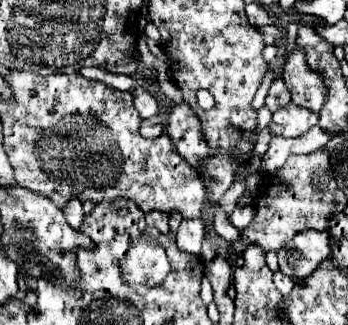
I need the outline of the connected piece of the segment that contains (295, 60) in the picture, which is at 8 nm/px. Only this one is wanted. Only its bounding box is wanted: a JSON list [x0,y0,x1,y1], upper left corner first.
[282,47,326,111]

